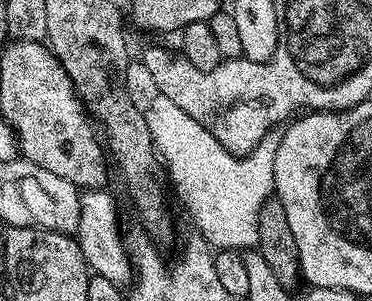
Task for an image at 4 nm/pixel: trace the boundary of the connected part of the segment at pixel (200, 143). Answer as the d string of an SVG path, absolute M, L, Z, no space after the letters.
M163 94L157 96L145 112L149 124L149 136L153 136L155 152L159 155L162 165L165 167L166 177L175 185L191 222L196 226L198 237L204 238L208 246L219 250L250 251L259 245L259 213L261 208L272 197L275 189L275 180L243 180L243 157L229 153L223 145L189 112L181 112L173 100L169 100Z

